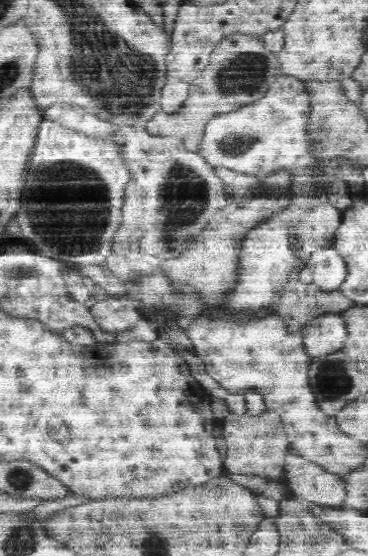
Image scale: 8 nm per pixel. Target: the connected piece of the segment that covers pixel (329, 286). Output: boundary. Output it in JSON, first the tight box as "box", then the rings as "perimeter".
{"box":[306,247,349,292],"perimeter":[[[317,247],[312,256],[306,258],[306,264],[312,272],[312,286],[324,292],[335,291],[345,283],[349,266],[343,256],[334,247]]]}

